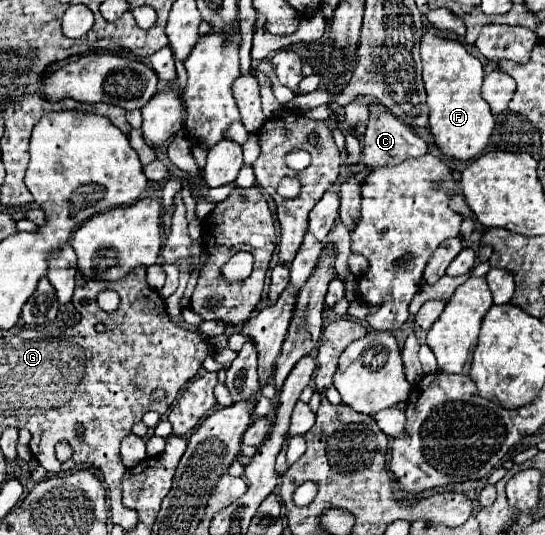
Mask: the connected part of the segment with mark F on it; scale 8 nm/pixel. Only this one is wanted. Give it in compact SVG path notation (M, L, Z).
M433 30L423 32L421 40L421 60L423 60L423 82L427 90L427 108L429 108L429 130L435 136L435 144L441 148L443 154L457 158L457 160L471 160L483 152L491 138L491 130L495 126L495 118L489 110L489 104L483 100L481 84L483 84L483 64L465 50L459 40L437 36Z

